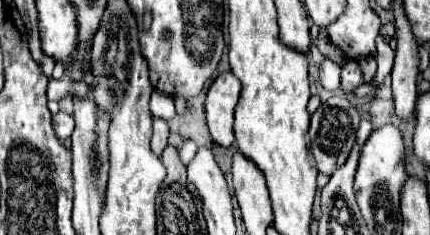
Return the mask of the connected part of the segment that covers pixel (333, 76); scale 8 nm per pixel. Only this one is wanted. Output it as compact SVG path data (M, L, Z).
M323 60L321 68L319 68L319 80L321 80L325 90L335 90L339 86L339 82L341 82L339 72L341 72L341 68L335 62Z

